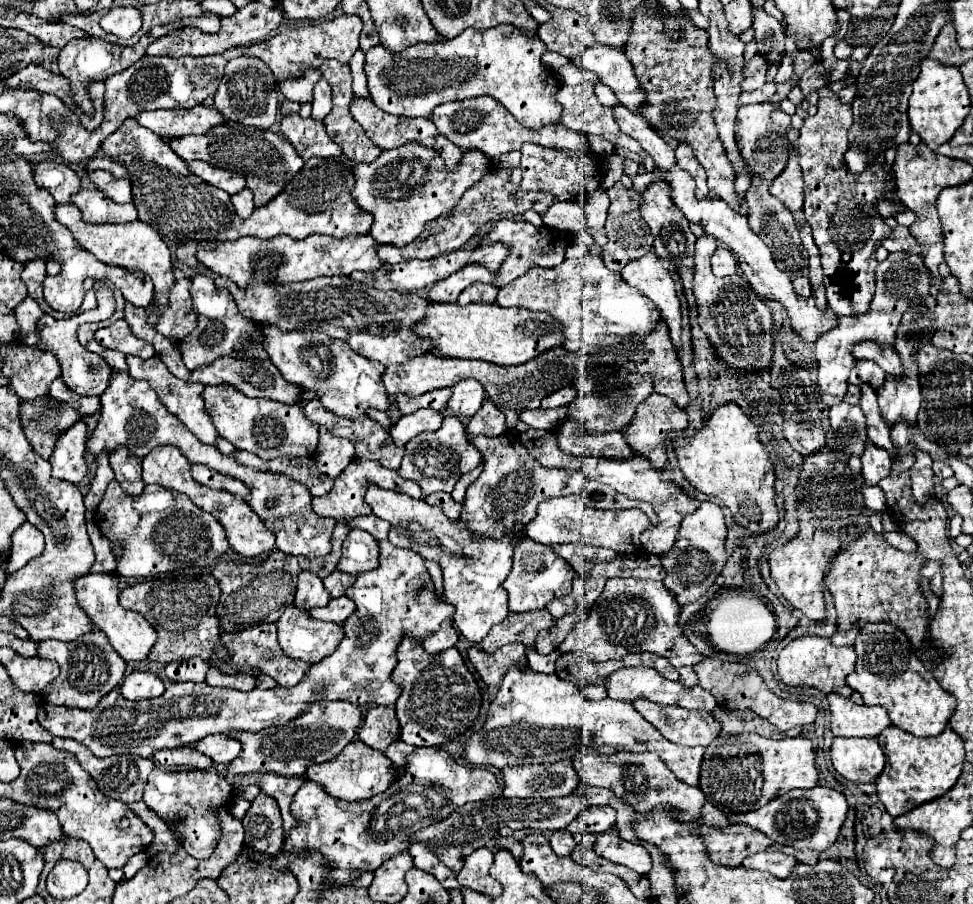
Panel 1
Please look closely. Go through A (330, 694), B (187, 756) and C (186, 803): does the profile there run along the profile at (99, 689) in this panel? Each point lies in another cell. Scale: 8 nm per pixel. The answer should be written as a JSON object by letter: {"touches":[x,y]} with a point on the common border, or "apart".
{"A":{"touches":[77,707]},"B":"apart","C":"apart"}

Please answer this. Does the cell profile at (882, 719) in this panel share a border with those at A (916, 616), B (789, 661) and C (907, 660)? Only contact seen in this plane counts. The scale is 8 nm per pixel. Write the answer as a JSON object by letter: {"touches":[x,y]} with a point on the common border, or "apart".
{"A":"apart","B":{"touches":[846,698]},"C":{"touches":[883,708]}}

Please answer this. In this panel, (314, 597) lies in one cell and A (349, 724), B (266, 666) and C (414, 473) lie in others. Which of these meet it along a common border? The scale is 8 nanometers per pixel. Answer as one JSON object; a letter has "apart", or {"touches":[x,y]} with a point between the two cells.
{"A":"apart","B":"apart","C":"apart"}

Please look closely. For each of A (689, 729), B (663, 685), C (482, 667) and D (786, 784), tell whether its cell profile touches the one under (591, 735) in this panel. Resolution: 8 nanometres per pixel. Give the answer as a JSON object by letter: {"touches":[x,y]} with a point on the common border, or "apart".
{"A":{"touches":[661,732]},"B":{"touches":[619,699]},"C":{"touches":[510,669]},"D":{"touches":[700,766]}}

